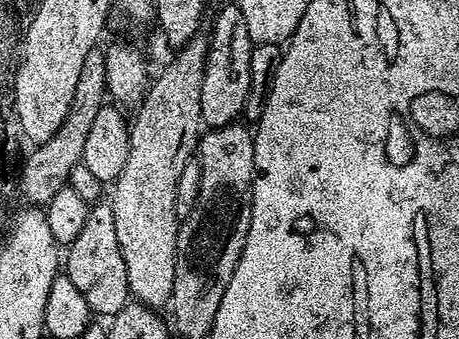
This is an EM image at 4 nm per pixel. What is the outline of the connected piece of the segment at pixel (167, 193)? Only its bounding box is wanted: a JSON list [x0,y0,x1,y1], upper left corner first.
[112,34,209,310]

